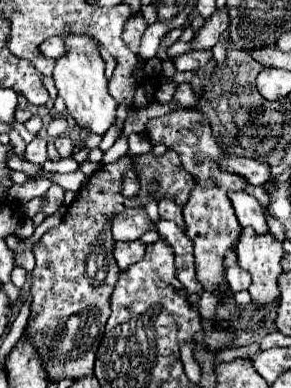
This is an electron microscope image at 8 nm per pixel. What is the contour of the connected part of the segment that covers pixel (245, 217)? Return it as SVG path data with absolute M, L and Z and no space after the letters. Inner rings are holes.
M229 192L227 196L229 196L229 200L233 204L233 210L235 210L235 216L237 216L237 220L243 228L251 226L259 234L269 230L263 208L253 196L249 196L245 192Z

